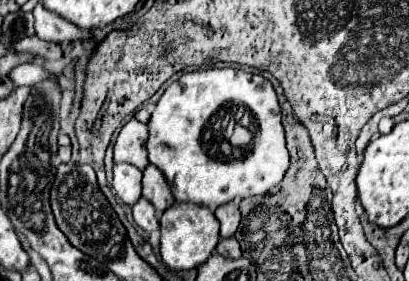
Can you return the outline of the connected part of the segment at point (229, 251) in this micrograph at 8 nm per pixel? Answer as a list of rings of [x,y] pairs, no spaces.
[[[230,237],[230,239],[222,239],[220,243],[218,243],[218,249],[216,249],[222,257],[228,257],[228,259],[240,259],[242,257],[242,251],[240,251],[240,245],[238,245],[238,241],[234,239],[234,237]]]

